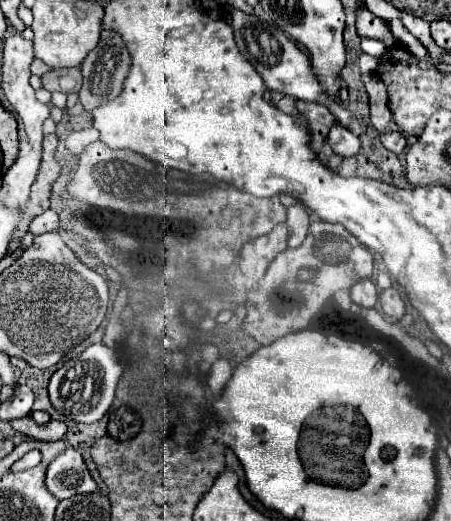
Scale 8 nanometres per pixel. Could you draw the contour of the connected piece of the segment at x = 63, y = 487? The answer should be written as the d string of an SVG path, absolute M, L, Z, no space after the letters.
M65 448L47 468L47 488L59 500L71 498L75 494L95 492L97 484L91 478L79 450Z

